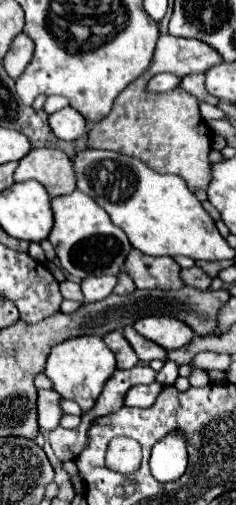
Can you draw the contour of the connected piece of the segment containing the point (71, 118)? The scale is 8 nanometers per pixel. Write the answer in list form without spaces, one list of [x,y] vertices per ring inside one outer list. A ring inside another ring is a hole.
[[[71,106],[51,114],[49,126],[59,140],[77,140],[87,132],[87,120]]]

